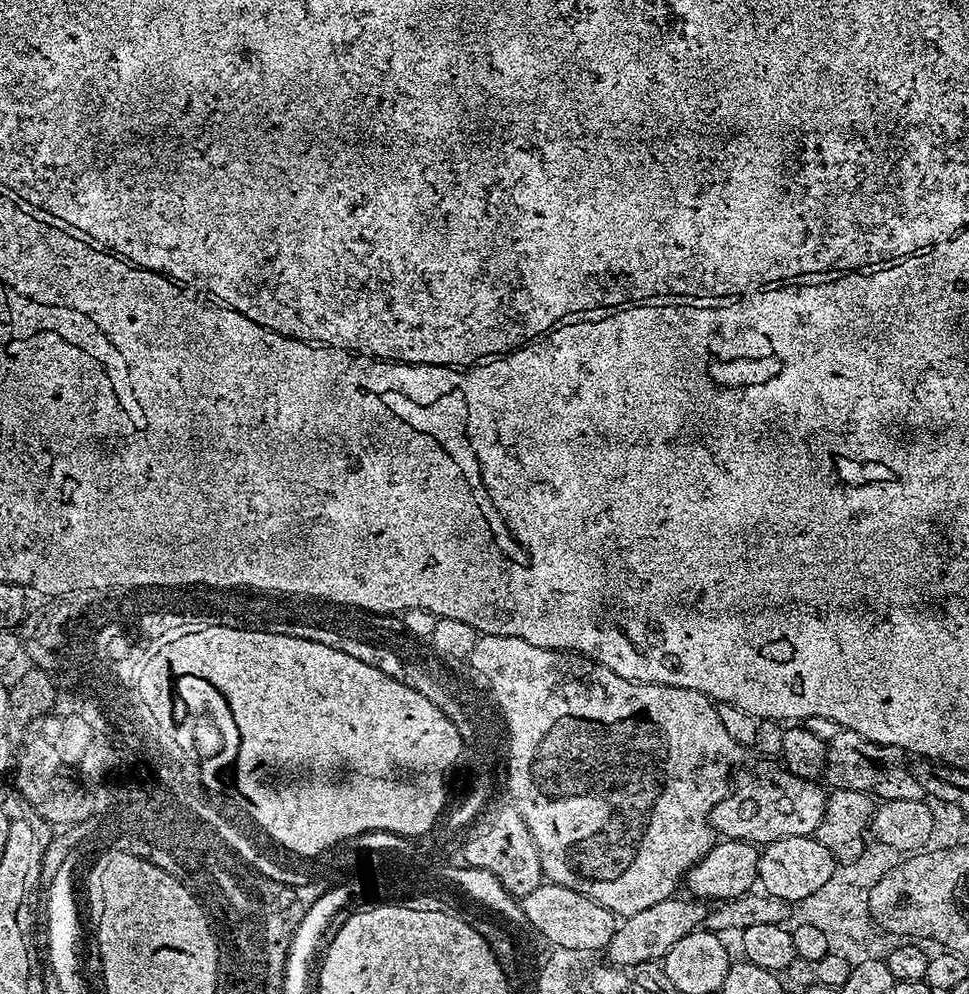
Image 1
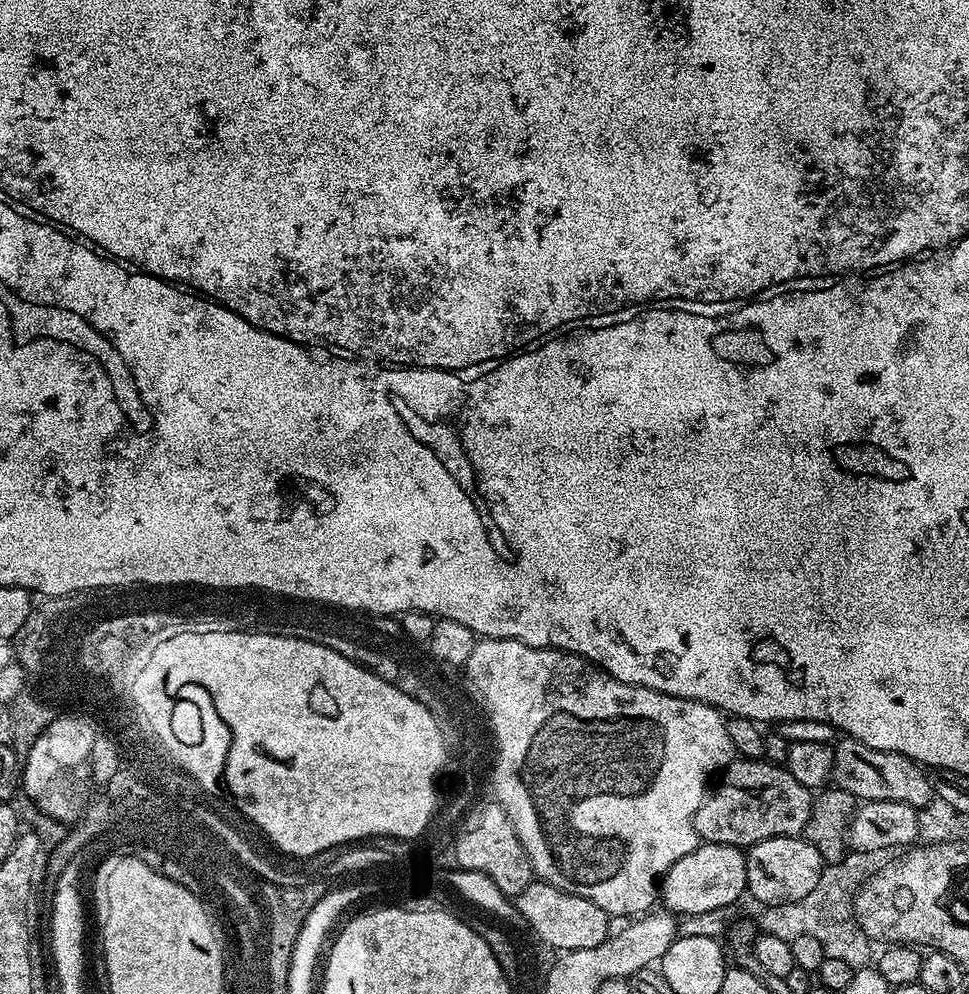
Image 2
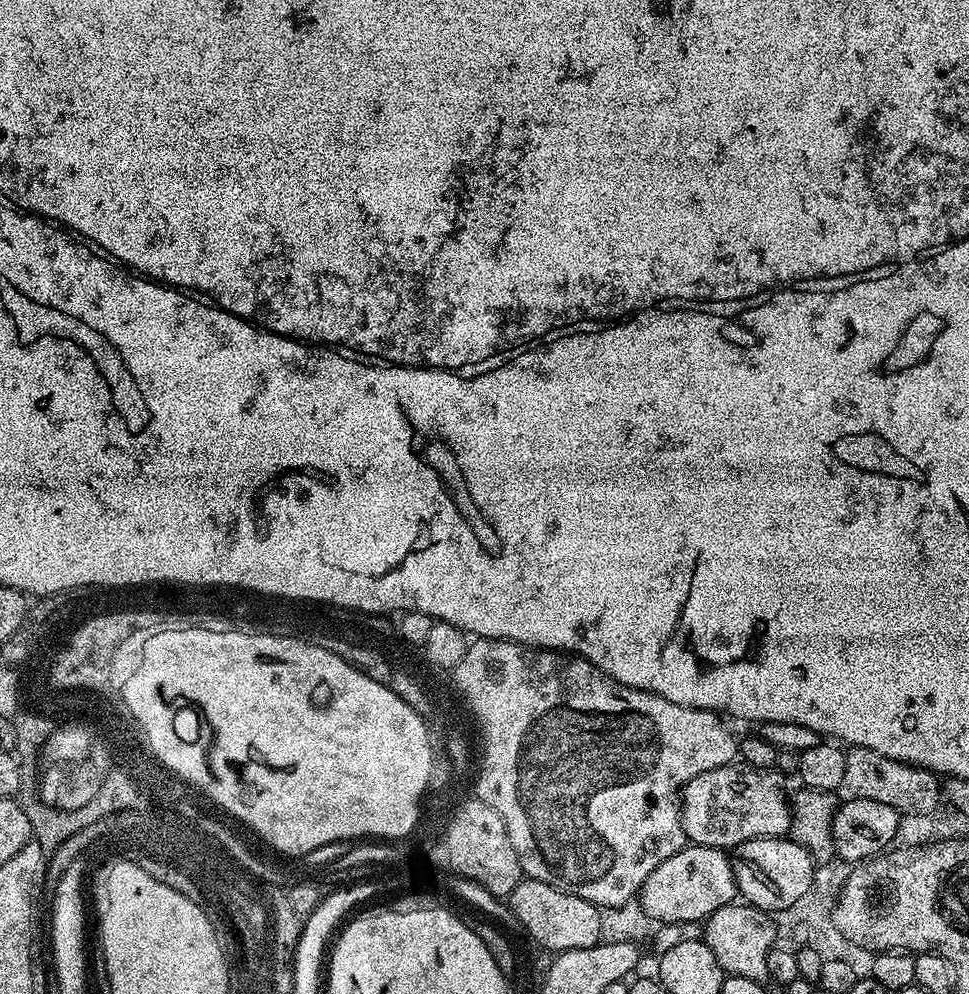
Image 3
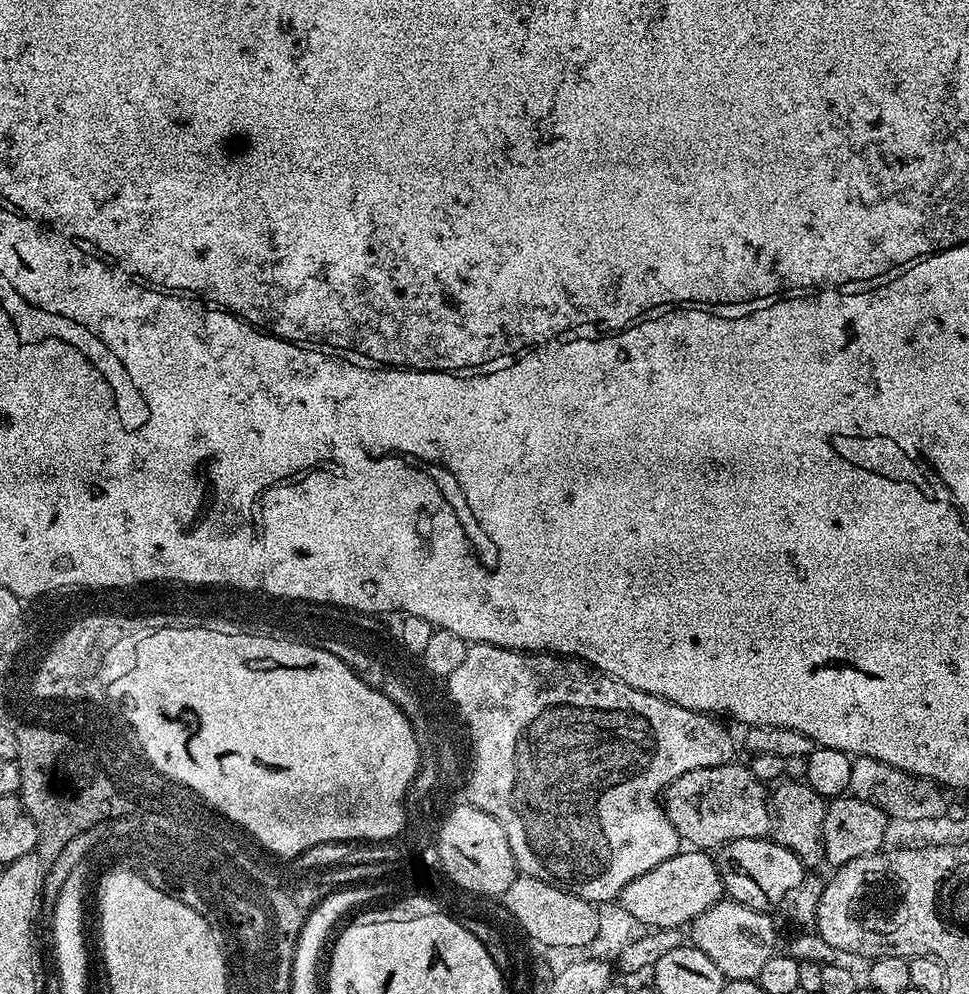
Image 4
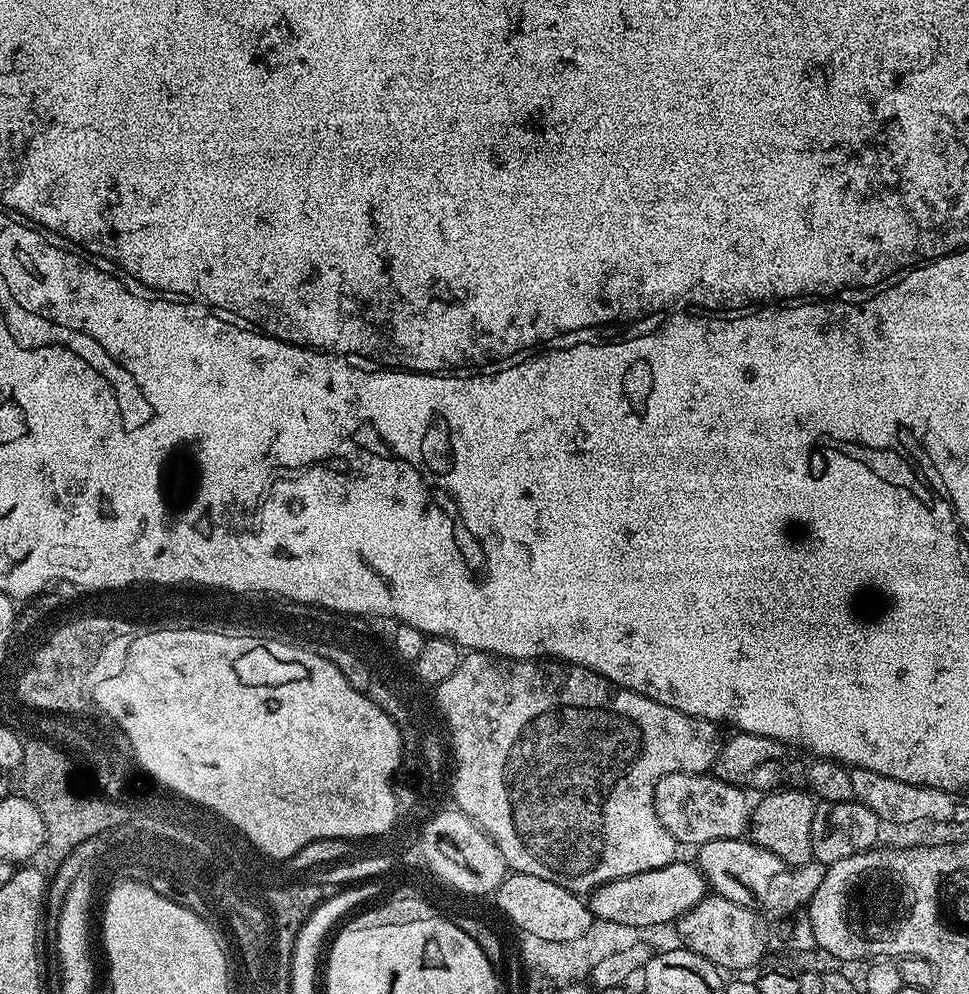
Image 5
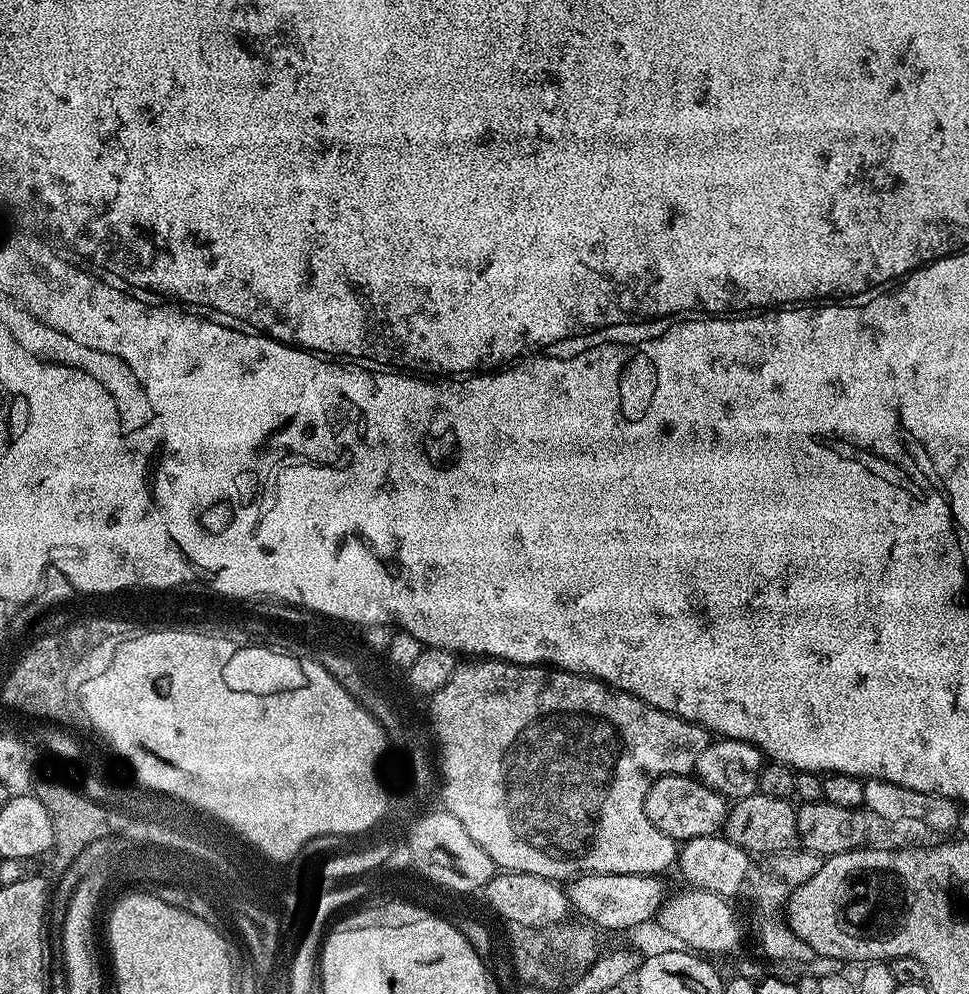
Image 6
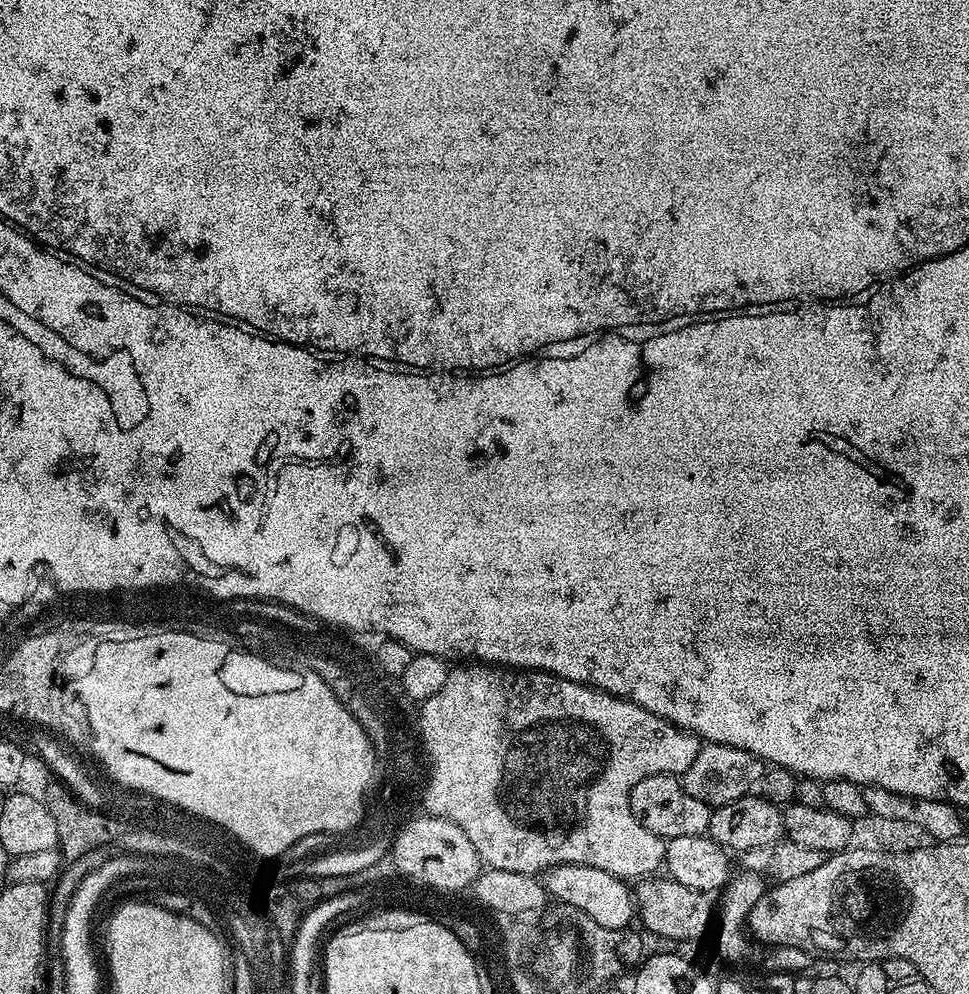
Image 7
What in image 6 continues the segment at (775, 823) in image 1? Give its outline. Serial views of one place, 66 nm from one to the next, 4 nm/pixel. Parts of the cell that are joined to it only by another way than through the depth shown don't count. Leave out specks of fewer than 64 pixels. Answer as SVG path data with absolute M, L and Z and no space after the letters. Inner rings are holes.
M691 775L663 776L650 786L644 809L646 818L650 818L650 822L654 822L658 830L662 830L662 834L666 834L674 841L683 842L717 835L724 827L724 819L728 817L730 804L722 794L710 790Z

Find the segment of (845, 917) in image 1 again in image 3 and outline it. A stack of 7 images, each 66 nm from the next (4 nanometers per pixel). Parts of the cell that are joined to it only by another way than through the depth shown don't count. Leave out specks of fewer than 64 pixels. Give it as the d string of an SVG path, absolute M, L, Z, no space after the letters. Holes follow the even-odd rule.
M829 862L821 864L812 875L812 885L794 906L786 906L786 910L775 913L776 921L776 944L782 948L797 949L811 946L825 958L841 960L853 968L857 978L868 978L872 974L873 953L868 949L850 942L834 926L832 921L832 911L836 909L836 900L840 896L840 891L844 888L844 883L850 871L849 865L844 862Z

